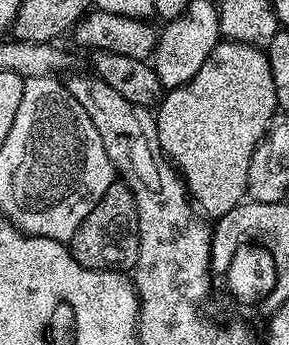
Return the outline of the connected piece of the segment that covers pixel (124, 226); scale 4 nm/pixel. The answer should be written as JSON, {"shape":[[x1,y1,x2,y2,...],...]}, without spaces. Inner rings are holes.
{"shape":[[115,182,104,190,104,198,92,206,92,214,80,222,76,234,68,241,70,253,88,270,129,273,140,254,140,226,136,198,126,184]]}

